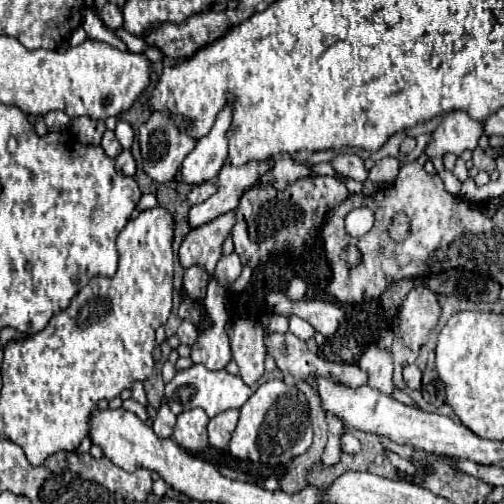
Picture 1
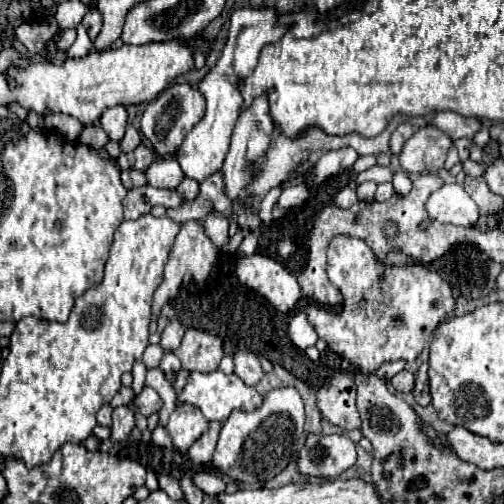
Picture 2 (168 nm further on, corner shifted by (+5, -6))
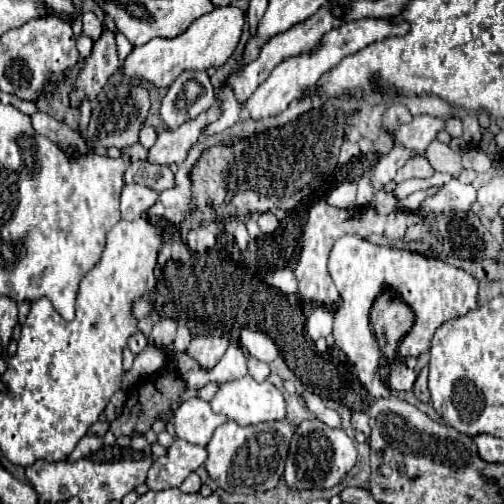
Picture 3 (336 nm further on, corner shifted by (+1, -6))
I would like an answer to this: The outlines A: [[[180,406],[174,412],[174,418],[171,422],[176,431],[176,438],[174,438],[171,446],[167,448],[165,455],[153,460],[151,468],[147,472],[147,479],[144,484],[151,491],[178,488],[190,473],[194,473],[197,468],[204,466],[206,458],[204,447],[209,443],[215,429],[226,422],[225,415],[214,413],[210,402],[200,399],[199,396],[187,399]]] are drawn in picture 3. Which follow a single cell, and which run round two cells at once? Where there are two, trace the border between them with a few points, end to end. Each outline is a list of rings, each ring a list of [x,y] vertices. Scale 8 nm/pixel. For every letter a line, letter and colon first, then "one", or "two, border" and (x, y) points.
A: two, border (176, 438), (182, 438), (203, 448)

